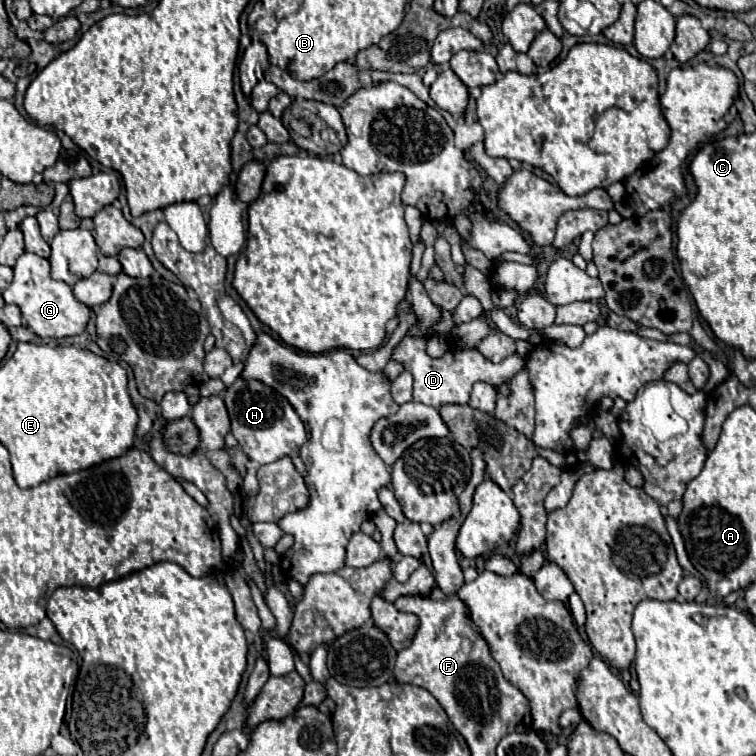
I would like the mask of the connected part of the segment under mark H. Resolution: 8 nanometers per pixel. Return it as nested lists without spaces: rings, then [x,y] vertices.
[[[239,376],[229,388],[225,388],[223,400],[229,410],[231,432],[237,438],[239,448],[257,464],[269,464],[281,456],[297,454],[307,440],[305,426],[289,400],[259,380],[245,380]]]

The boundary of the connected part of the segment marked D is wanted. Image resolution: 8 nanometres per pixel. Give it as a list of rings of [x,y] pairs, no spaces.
[[[407,334],[401,340],[401,344],[393,350],[391,358],[397,360],[399,364],[403,364],[403,368],[413,374],[413,400],[435,406],[435,408],[445,406],[445,404],[463,404],[463,398],[469,396],[475,382],[483,380],[487,384],[497,386],[497,384],[501,384],[501,380],[515,376],[525,366],[525,358],[519,354],[513,354],[513,356],[501,360],[499,364],[493,364],[477,348],[455,350],[453,344],[441,358],[431,358],[427,354],[427,340],[429,340],[427,336],[409,336]]]

